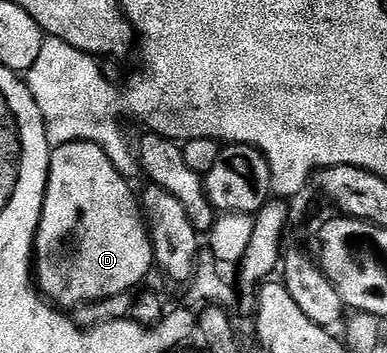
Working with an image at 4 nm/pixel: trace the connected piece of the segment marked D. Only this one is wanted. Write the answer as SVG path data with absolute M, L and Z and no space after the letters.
M77 140L75 144L57 145L50 153L50 177L46 183L46 197L42 214L38 218L38 233L34 236L34 255L32 257L32 279L39 292L49 303L62 310L78 308L81 304L90 304L93 300L106 300L109 296L118 296L121 292L126 292L129 288L137 289L142 279L150 272L150 267L155 267L154 243L150 240L150 230L142 215L139 197L133 192L131 181L120 175L116 166L104 154L100 146L88 143L87 140Z

